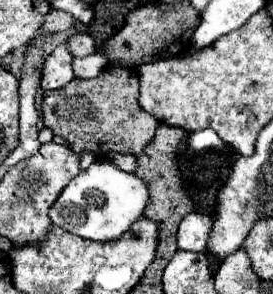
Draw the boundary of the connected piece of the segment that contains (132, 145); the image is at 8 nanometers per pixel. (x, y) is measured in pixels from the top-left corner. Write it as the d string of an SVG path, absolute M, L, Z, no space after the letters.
M109 66L97 78L73 78L67 86L45 92L43 122L57 136L65 138L75 154L93 152L97 158L105 158L109 152L141 156L153 140L159 122L139 106L137 98L137 74L129 68Z

